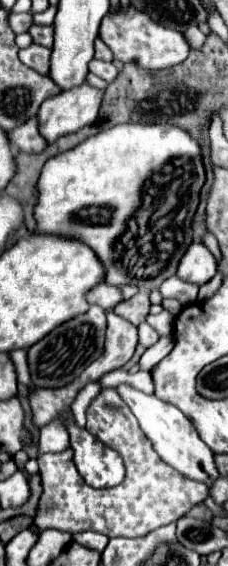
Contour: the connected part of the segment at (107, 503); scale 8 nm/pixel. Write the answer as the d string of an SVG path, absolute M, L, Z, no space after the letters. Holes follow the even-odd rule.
M102 389L98 397L88 407L88 423L86 431L100 439L106 447L114 449L122 455L126 477L124 483L110 489L94 489L90 487L78 473L74 465L74 451L68 447L62 453L42 453L38 455L40 479L44 493L40 497L38 513L34 523L38 529L58 529L66 533L78 531L96 531L106 537L142 537L156 527L178 521L184 513L188 513L194 505L202 503L208 497L208 485L188 479L178 473L174 467L166 465L154 451L150 439L146 439L144 431L128 413L128 407L116 393L116 389ZM104 409L122 413L102 413Z

